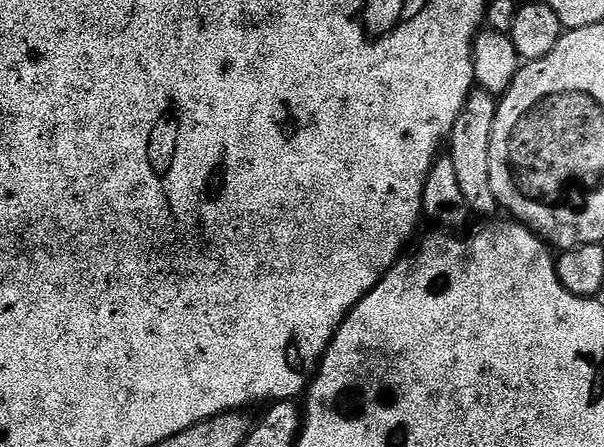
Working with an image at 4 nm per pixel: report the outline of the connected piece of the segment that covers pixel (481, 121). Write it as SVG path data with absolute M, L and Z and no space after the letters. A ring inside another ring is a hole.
M476 90L464 103L458 122L454 122L450 137L450 155L454 162L454 171L458 174L458 187L462 198L473 213L488 216L497 211L498 205L490 190L490 134L496 117L497 99L486 91Z

